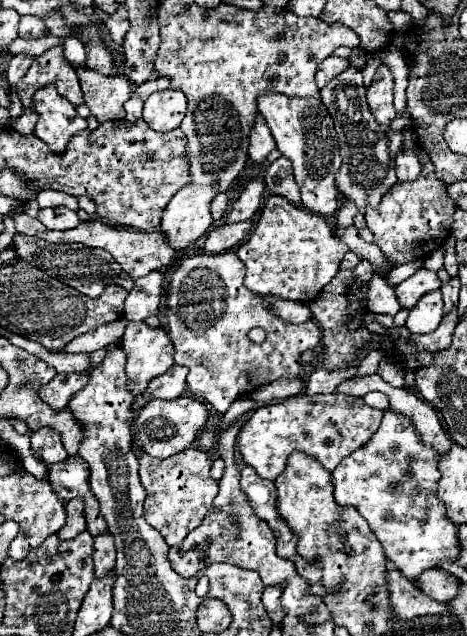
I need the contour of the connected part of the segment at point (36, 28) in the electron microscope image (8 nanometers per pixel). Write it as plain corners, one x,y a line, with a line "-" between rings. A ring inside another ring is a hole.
22,16
20,18
20,36
46,36
46,24
42,18
36,16

